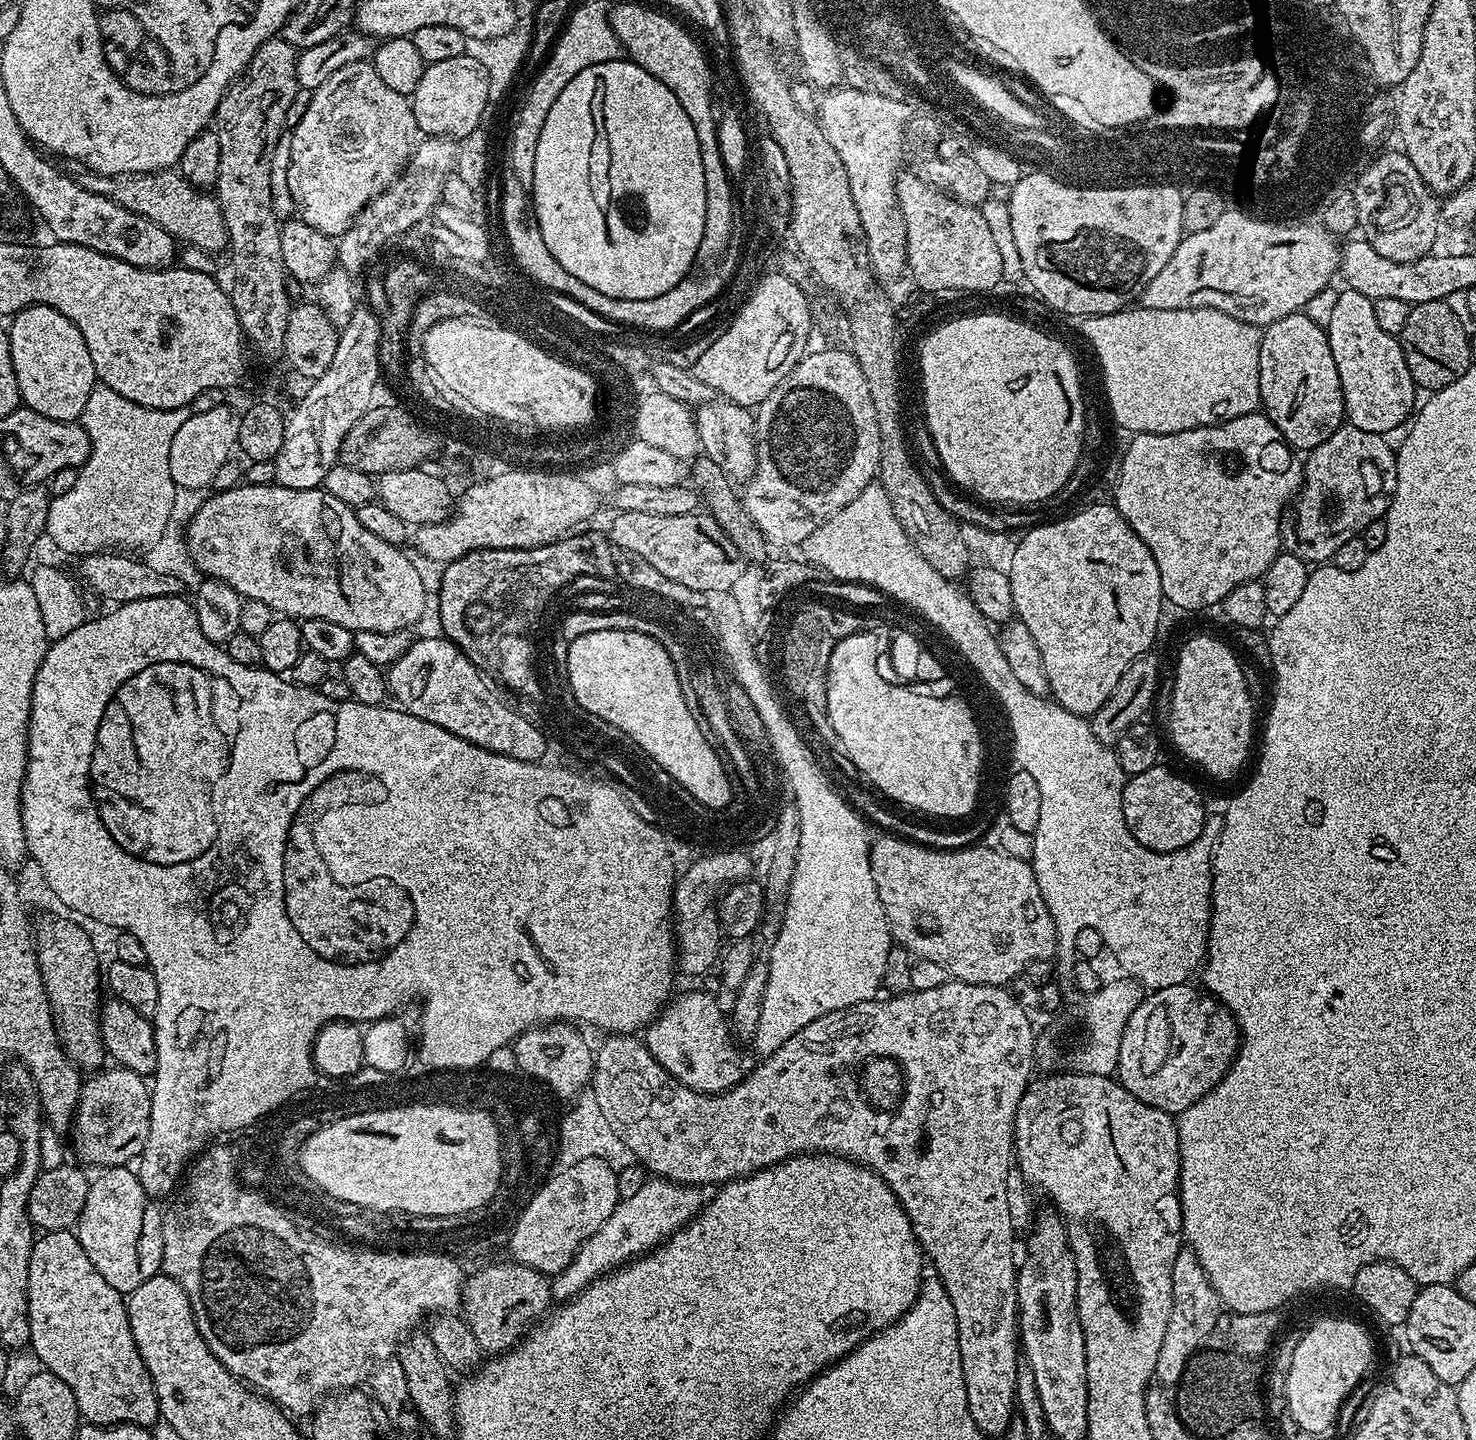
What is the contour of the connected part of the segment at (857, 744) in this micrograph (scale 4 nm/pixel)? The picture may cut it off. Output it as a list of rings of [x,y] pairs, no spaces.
[[[875,631],[856,632],[850,634],[849,637],[842,638],[834,646],[832,655],[830,655],[829,667],[832,670],[832,690],[828,693],[828,697],[832,700],[832,716],[827,720],[830,728],[836,731],[836,736],[840,739],[842,747],[848,751],[848,756],[852,759],[850,762],[852,768],[861,768],[877,789],[884,791],[886,795],[894,800],[901,800],[908,808],[917,808],[920,812],[929,812],[932,818],[938,818],[942,812],[964,812],[968,808],[968,796],[976,796],[976,764],[974,758],[968,754],[968,750],[958,742],[954,722],[958,722],[958,716],[948,710],[942,700],[924,700],[923,697],[917,695],[911,687],[898,686],[902,688],[892,688],[892,684],[888,680],[883,680],[882,673],[876,673],[876,659],[880,656],[880,640],[875,636]]]

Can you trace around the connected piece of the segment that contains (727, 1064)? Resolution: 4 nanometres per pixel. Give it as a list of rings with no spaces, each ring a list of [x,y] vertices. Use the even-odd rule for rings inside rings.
[[[688,992],[685,996],[677,995],[661,1011],[660,1015],[648,1025],[646,1029],[646,1043],[650,1054],[674,1077],[678,1082],[682,1082],[690,1090],[703,1092],[705,1094],[719,1094],[727,1092],[729,1088],[740,1084],[746,1075],[744,1060],[740,1057],[738,1049],[732,1045],[730,1034],[730,1024],[726,1019],[726,1012],[720,1009],[720,1004],[712,996],[707,996],[704,992]]]

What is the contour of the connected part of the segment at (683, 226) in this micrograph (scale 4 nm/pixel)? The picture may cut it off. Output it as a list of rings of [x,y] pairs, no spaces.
[[[629,58],[602,62],[582,70],[578,78],[570,78],[566,90],[558,94],[558,102],[550,106],[550,114],[544,119],[538,150],[534,153],[534,182],[530,193],[537,226],[547,249],[561,266],[573,268],[577,275],[597,284],[600,292],[618,292],[622,286],[624,292],[654,292],[662,288],[664,280],[680,276],[680,252],[688,252],[688,240],[696,240],[696,220],[704,216],[704,180],[696,180],[696,140],[688,140],[688,124],[680,124],[680,108],[674,106],[672,92],[667,89],[654,74]]]

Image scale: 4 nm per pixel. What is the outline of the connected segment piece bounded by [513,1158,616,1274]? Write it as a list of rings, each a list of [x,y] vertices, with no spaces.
[[[582,1158],[584,1166],[584,1196],[560,1196],[550,1200],[535,1200],[529,1195],[525,1208],[519,1209],[517,1230],[513,1240],[513,1250],[520,1259],[536,1264],[545,1274],[555,1274],[564,1269],[576,1244],[588,1236],[611,1211],[616,1200],[616,1184],[613,1183],[611,1166],[602,1162],[602,1158]]]

